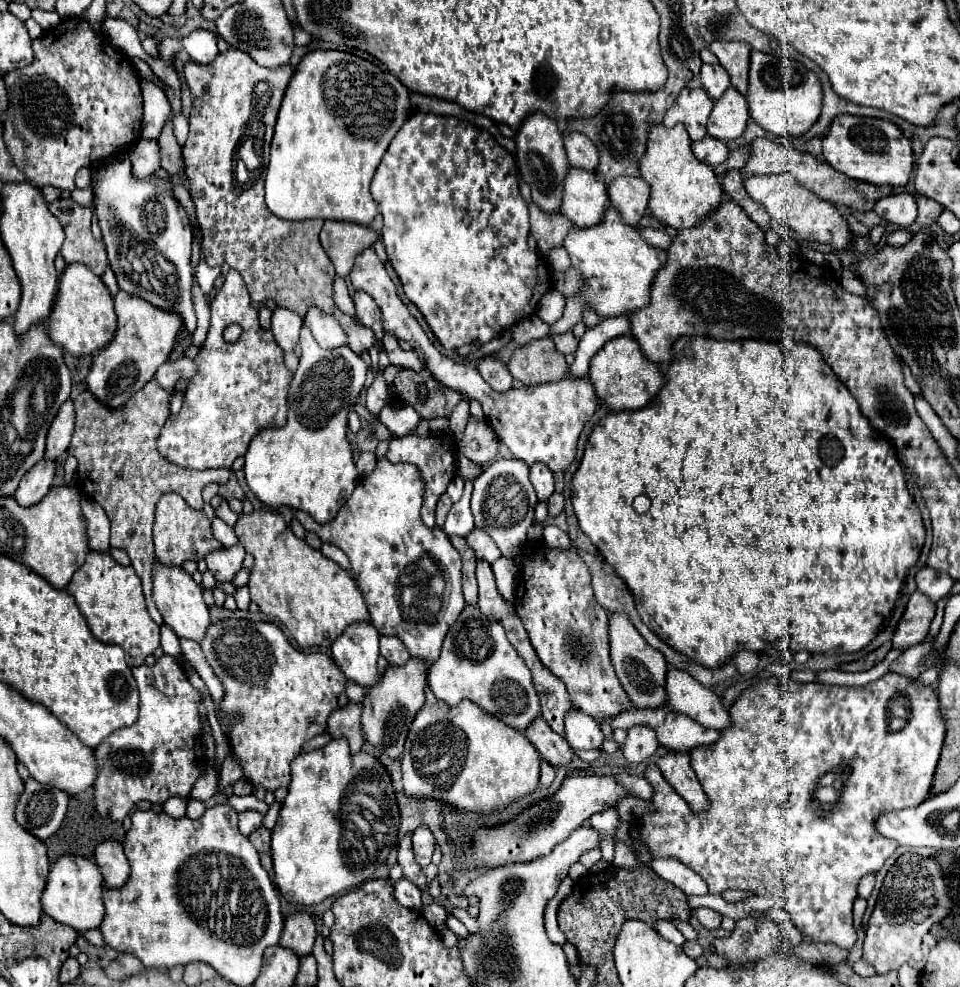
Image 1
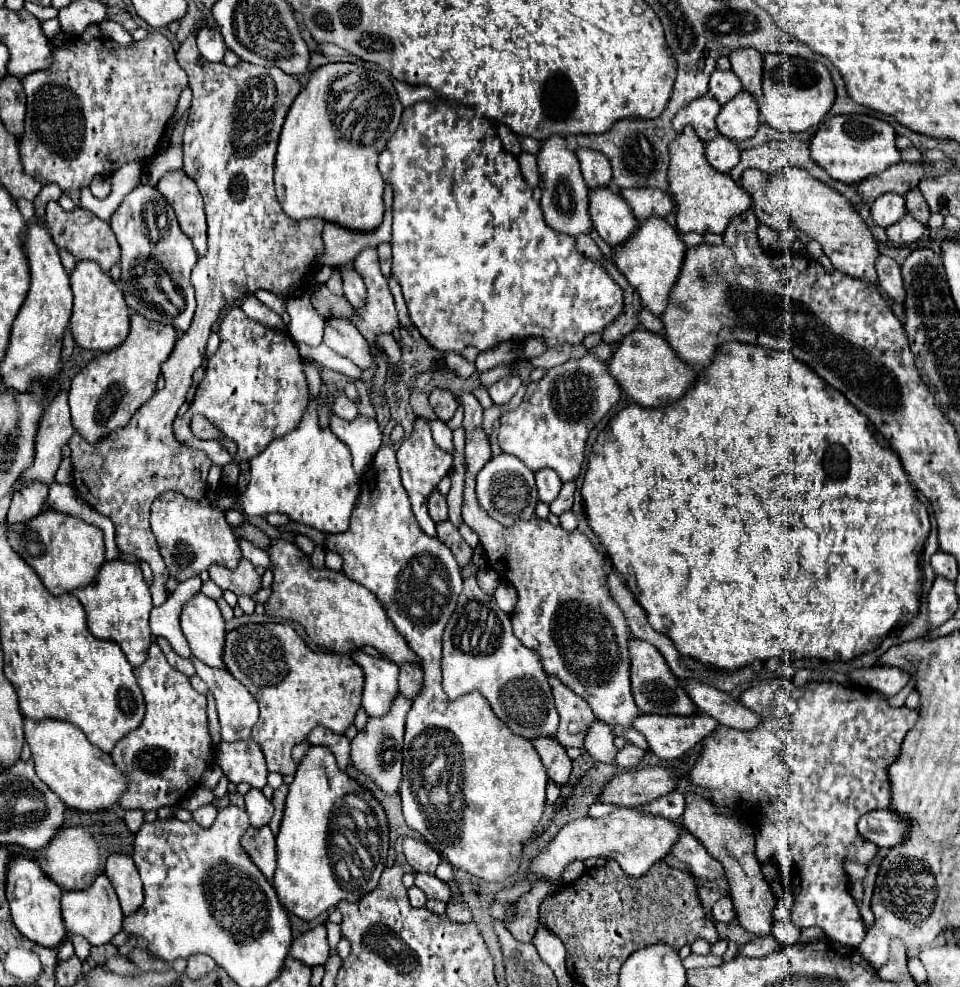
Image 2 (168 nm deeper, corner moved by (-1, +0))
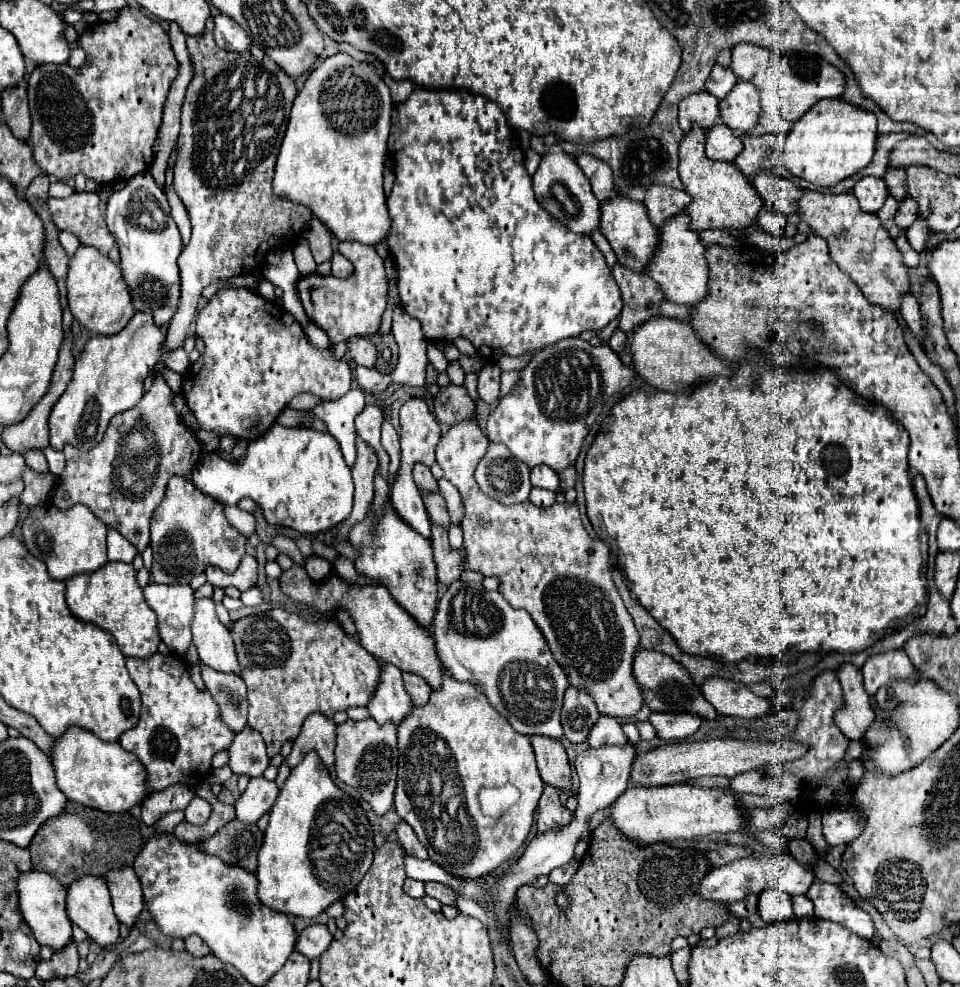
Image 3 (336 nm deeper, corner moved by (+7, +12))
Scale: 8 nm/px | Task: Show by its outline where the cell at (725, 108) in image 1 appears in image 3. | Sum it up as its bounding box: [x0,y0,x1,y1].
[720,81,758,133]

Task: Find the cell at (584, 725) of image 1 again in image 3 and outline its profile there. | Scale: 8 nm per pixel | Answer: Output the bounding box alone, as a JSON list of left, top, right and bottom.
[588,715,628,747]

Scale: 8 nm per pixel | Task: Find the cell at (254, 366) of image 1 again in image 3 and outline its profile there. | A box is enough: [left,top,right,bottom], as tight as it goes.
[182,289,352,441]

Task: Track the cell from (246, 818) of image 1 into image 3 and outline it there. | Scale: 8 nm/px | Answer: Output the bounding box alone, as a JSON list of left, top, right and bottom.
[236,777,278,823]

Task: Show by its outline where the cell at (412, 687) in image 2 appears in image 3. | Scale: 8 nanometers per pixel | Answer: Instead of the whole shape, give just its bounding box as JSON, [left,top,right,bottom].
[402,671,430,707]

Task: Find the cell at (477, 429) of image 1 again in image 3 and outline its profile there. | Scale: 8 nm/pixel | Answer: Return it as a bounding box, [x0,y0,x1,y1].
[436,417,642,717]

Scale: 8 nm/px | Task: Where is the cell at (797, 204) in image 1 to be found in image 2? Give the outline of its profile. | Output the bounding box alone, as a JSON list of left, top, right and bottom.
[766,167,880,285]

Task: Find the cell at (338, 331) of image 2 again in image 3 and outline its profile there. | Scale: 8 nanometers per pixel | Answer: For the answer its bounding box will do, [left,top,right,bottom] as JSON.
[344,337,376,367]

